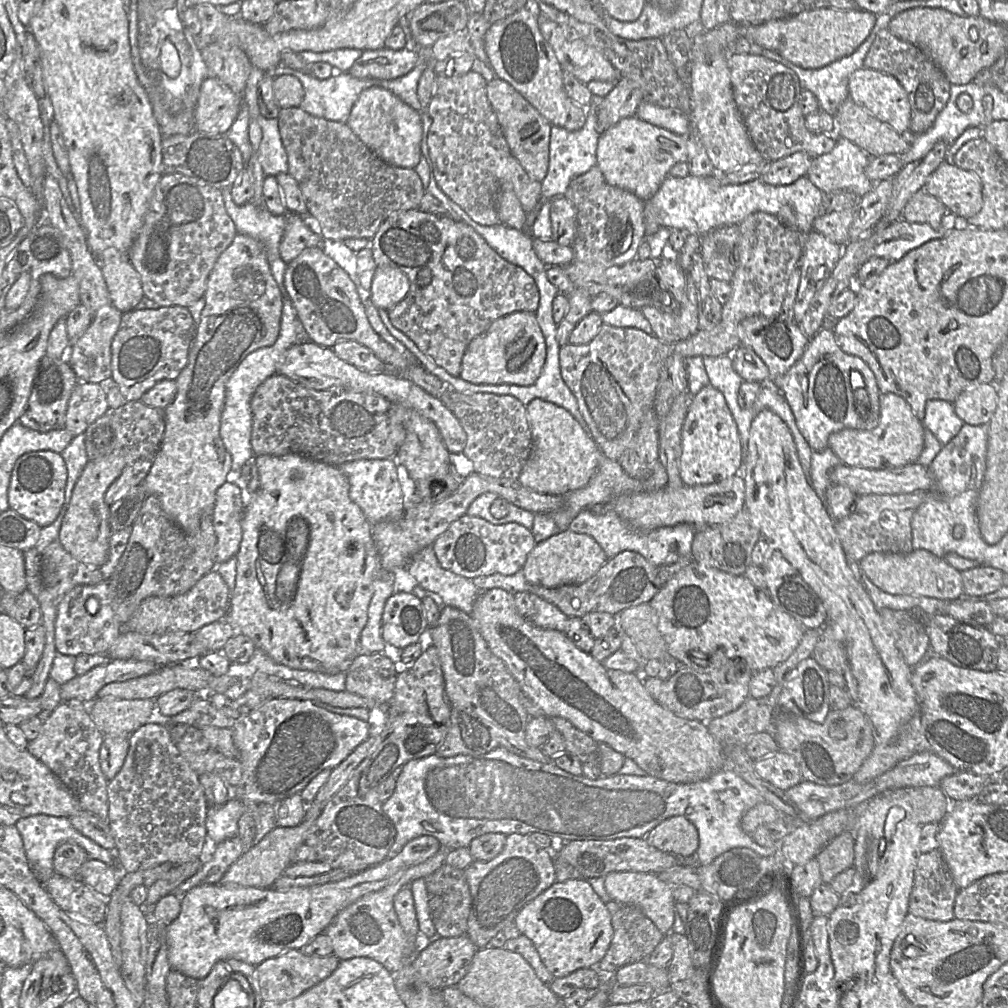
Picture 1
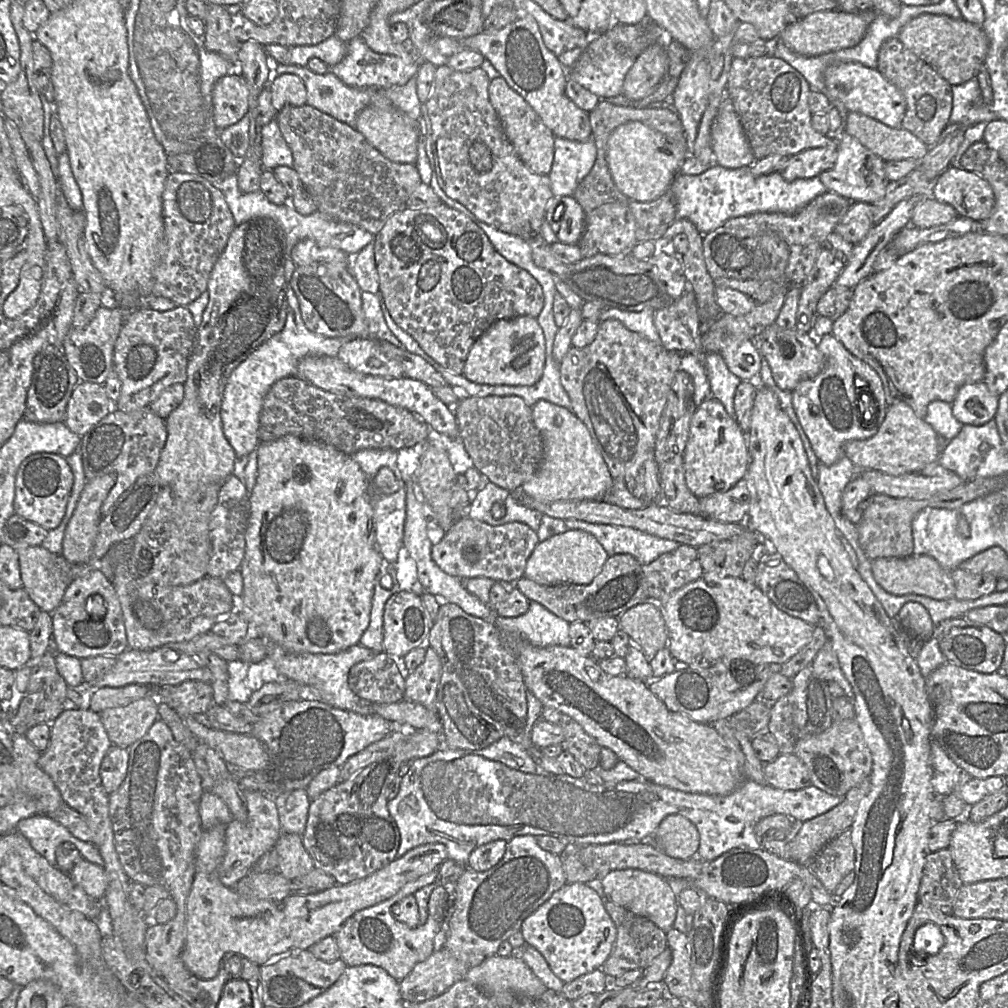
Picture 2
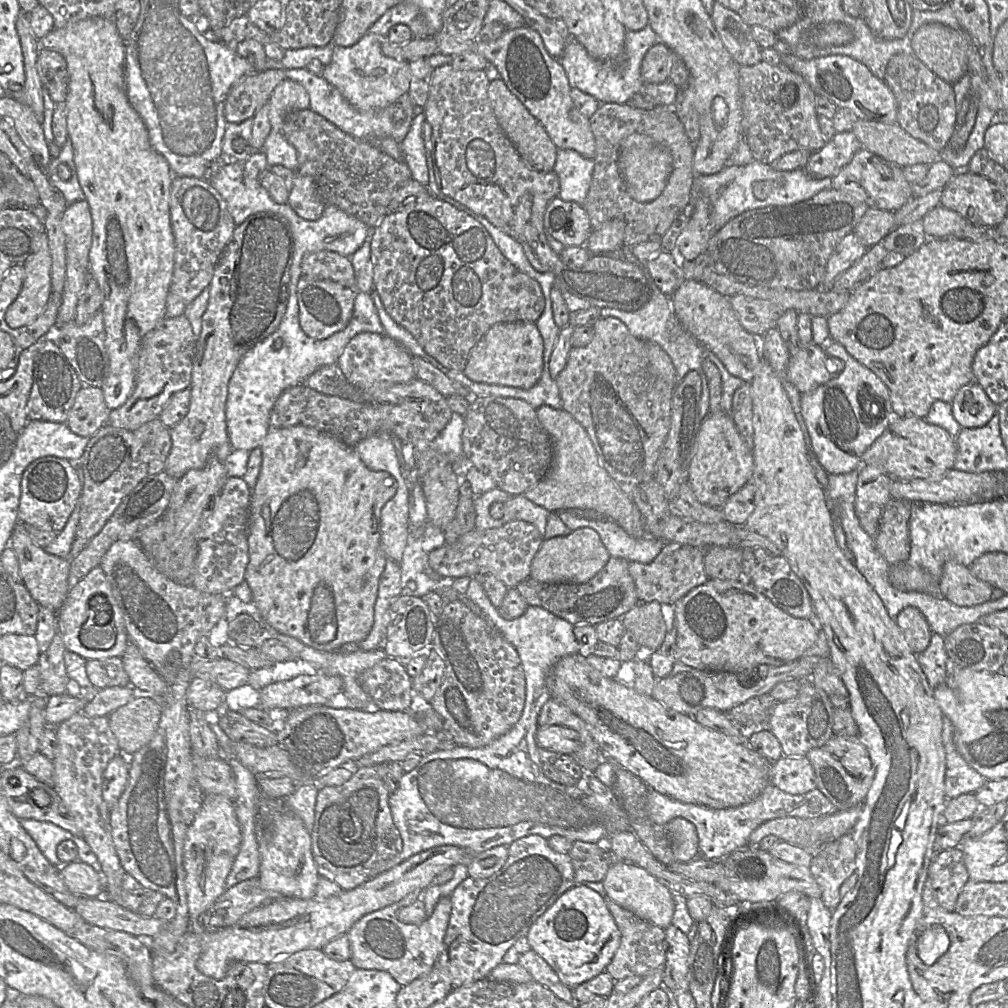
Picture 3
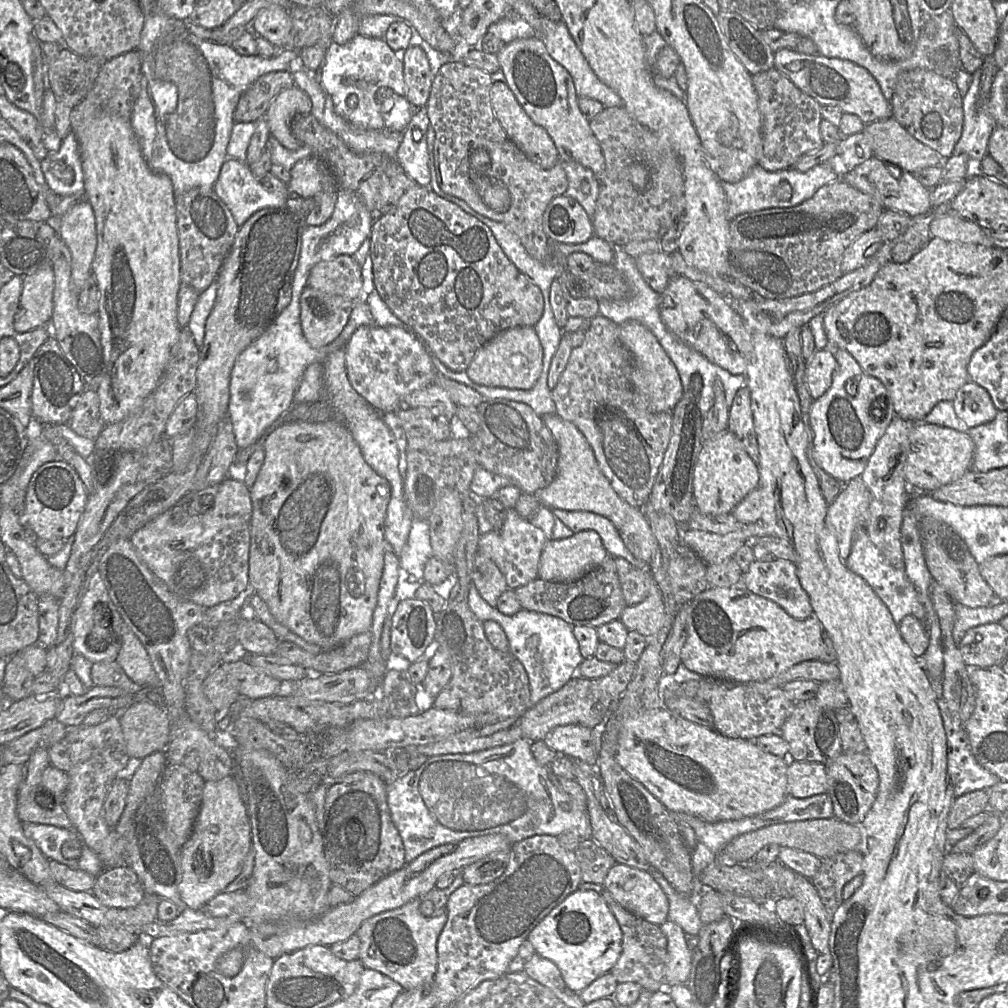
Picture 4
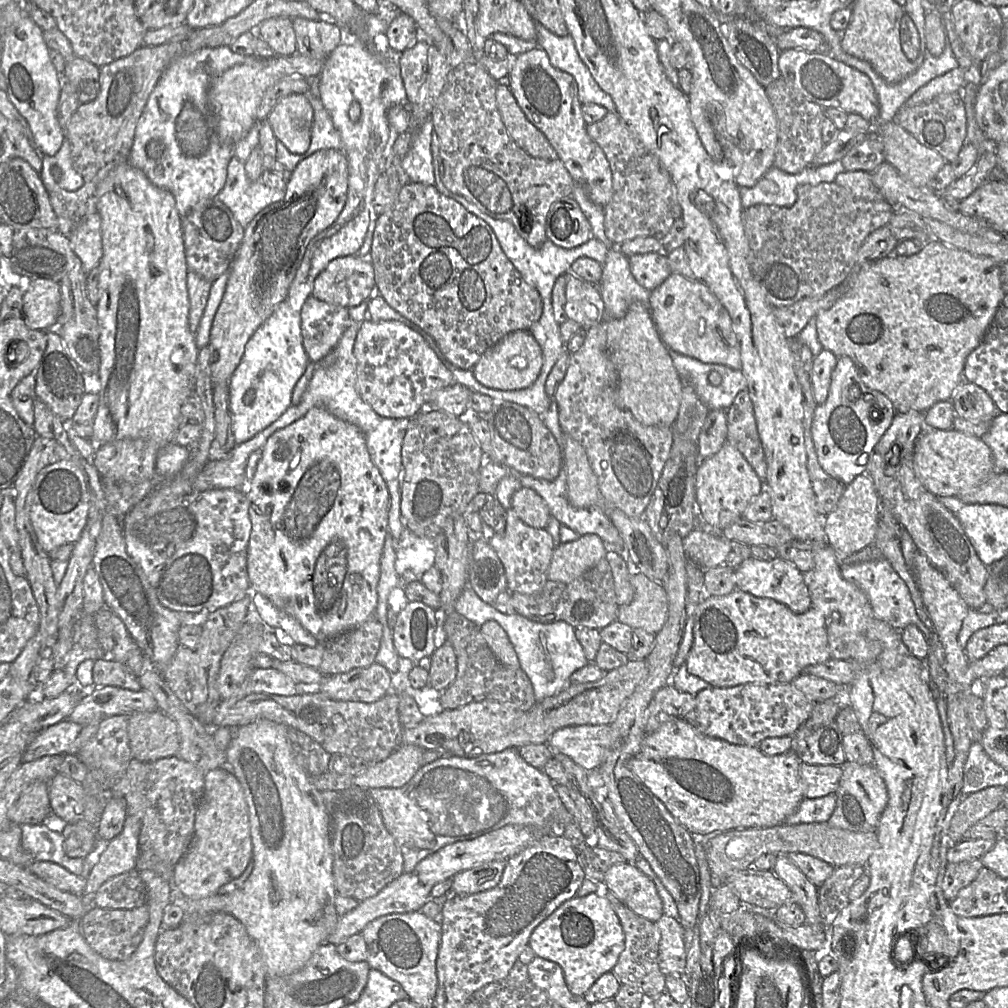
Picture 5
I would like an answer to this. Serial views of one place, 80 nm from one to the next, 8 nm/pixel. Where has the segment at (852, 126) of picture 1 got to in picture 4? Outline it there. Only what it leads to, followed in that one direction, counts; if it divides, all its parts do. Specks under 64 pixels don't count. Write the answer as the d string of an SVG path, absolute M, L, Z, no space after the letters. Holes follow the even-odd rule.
M893 117L866 124L862 132L870 140L875 156L911 174L927 167L939 166L944 161L935 150L911 136Z

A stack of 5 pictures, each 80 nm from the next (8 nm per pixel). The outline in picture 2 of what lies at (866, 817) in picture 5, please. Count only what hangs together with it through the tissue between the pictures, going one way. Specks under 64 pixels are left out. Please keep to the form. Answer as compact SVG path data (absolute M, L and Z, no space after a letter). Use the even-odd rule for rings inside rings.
M855 719L833 721L832 725L823 733L801 739L796 744L793 754L799 757L806 766L811 784L830 795L845 797L852 788L860 785L866 779L870 780L873 760Z

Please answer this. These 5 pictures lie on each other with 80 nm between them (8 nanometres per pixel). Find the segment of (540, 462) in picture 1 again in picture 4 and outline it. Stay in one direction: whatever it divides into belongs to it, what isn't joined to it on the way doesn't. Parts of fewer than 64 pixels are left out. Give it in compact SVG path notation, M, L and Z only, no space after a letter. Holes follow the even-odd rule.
M555 413L543 415L542 420L558 445L559 455L555 478L533 495L549 509L589 511L606 517L613 523L633 556L649 563L655 555L657 541L641 508L628 504L618 496L600 470L588 441L573 423Z

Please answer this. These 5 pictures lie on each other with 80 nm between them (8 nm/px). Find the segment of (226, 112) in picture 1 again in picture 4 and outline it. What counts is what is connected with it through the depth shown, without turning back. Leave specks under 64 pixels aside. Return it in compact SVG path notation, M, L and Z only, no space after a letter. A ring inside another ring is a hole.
M274 71L260 76L241 94L233 114L235 122L255 123L265 118L274 98L294 85L289 71Z

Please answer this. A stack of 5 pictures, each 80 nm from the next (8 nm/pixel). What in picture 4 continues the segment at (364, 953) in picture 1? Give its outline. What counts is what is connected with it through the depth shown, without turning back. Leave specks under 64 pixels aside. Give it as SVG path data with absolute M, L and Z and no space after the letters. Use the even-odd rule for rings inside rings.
M422 897L405 905L377 914L359 927L359 960L367 969L373 969L398 982L404 990L434 981L437 969L437 941L446 922L446 911L436 917L426 917L420 912Z

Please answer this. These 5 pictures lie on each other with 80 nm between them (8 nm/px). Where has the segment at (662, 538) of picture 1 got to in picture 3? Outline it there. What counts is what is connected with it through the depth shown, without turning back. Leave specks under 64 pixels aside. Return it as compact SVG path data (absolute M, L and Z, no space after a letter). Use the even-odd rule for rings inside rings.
M571 511L555 513L571 531L584 527L595 530L611 557L649 564L667 543L651 535L644 535L640 538L632 537L609 519L587 519Z

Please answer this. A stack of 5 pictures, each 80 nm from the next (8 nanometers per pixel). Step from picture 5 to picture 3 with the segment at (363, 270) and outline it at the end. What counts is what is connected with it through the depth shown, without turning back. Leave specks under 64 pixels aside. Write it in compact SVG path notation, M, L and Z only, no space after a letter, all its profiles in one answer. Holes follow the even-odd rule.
M331 251L310 253L302 260L303 275L315 280L330 280L355 289L351 258Z

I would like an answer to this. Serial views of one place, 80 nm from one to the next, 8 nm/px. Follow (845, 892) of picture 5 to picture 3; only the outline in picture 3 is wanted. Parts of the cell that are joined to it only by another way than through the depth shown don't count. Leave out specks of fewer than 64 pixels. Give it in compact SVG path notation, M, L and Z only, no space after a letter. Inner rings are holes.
M848 832L838 839L818 847L812 855L810 871L821 889L823 903L831 911L836 909L841 900L840 886L856 871L856 850L851 832Z

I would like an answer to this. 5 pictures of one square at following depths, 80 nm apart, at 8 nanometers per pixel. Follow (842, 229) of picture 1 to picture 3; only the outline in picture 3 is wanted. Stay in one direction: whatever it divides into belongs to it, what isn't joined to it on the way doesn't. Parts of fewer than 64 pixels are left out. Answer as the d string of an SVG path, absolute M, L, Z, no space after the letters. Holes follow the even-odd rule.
M869 207L852 233L870 248L879 243L895 227L894 212Z

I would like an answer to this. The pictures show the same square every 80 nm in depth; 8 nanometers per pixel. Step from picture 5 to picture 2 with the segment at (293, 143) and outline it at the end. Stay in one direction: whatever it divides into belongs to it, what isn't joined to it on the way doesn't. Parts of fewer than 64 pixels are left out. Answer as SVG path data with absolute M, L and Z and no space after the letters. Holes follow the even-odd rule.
M293 74L274 76L270 83L271 102L277 112L286 106L303 106L307 102L303 81Z

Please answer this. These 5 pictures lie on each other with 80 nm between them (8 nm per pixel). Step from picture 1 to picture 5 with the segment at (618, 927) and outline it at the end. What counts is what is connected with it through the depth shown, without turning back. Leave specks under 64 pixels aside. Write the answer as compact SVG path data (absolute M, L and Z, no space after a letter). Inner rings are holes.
M604 890L602 894L610 902L625 934L625 948L612 971L622 985L634 987L651 998L658 998L666 992L666 975L659 966L661 936L656 922L636 914L608 890Z

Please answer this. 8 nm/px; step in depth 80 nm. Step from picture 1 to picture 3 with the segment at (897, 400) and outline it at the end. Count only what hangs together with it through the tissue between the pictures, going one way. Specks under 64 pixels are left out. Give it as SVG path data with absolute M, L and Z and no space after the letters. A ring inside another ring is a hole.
M894 416L883 434L864 452L862 465L876 465L894 479L928 479L954 469L957 447L955 437L925 419Z

